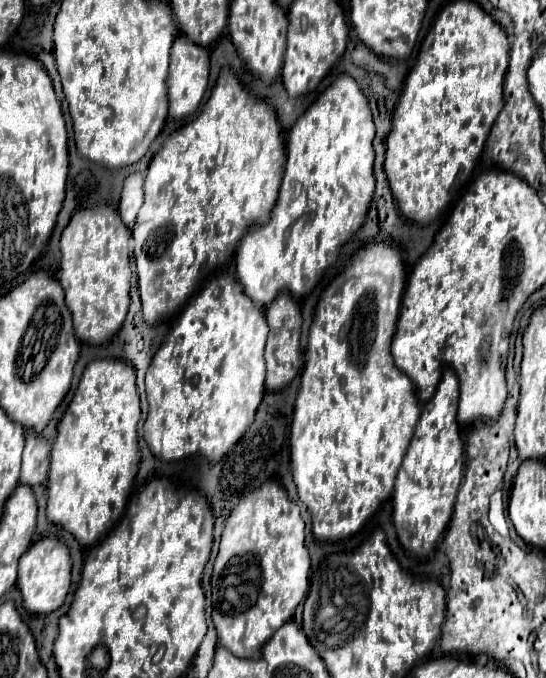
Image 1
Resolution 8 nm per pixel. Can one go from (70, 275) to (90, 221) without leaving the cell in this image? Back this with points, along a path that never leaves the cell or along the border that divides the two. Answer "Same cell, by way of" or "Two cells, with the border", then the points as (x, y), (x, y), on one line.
Same cell, by way of (78, 227)

